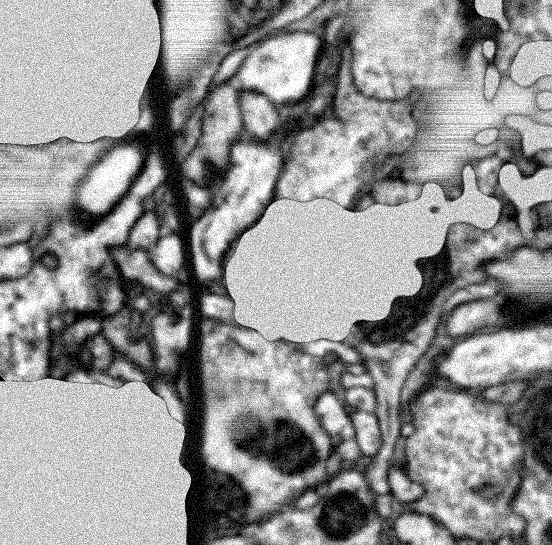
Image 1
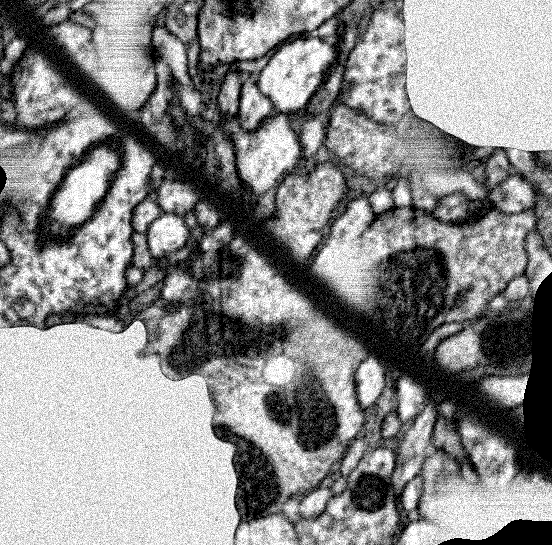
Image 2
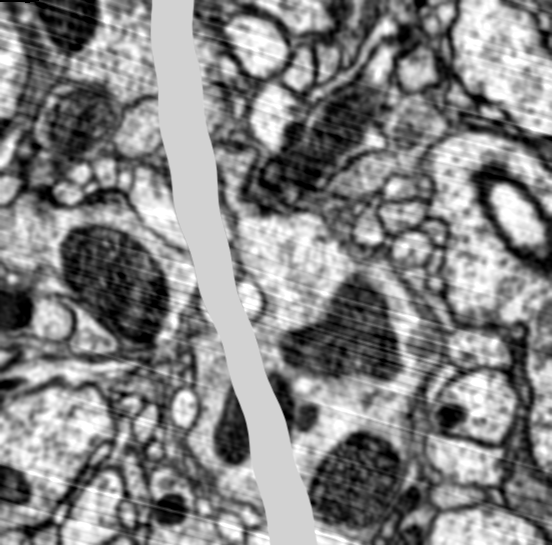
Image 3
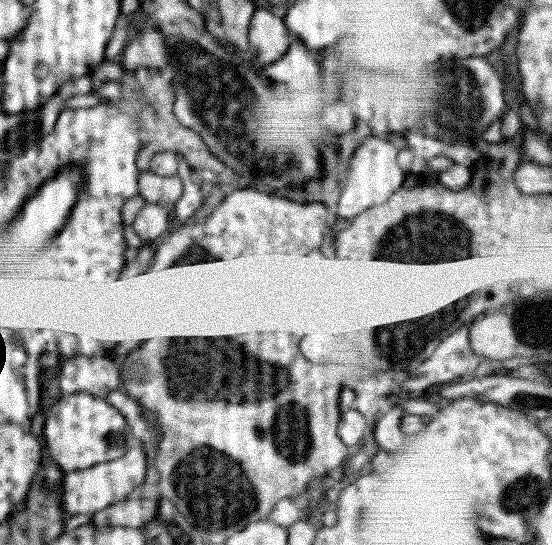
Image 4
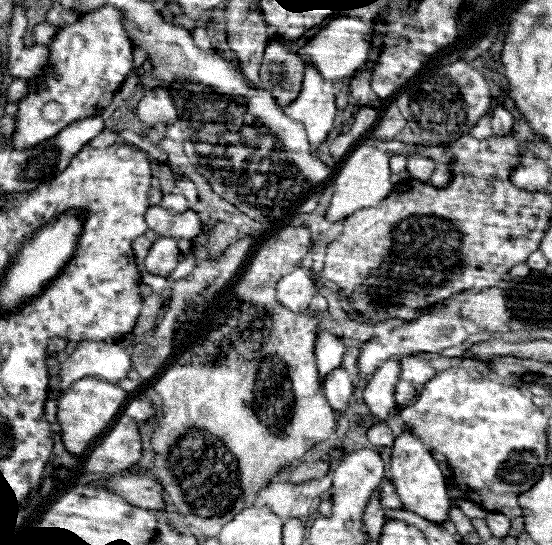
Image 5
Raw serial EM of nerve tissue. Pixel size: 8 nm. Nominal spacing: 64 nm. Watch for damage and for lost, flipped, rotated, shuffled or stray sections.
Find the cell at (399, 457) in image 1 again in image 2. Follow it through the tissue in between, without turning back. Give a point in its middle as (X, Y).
(442, 438)

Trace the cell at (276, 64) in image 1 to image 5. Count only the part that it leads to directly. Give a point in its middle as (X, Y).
(339, 47)

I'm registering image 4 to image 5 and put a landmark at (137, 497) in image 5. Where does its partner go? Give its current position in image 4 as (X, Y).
(146, 518)

